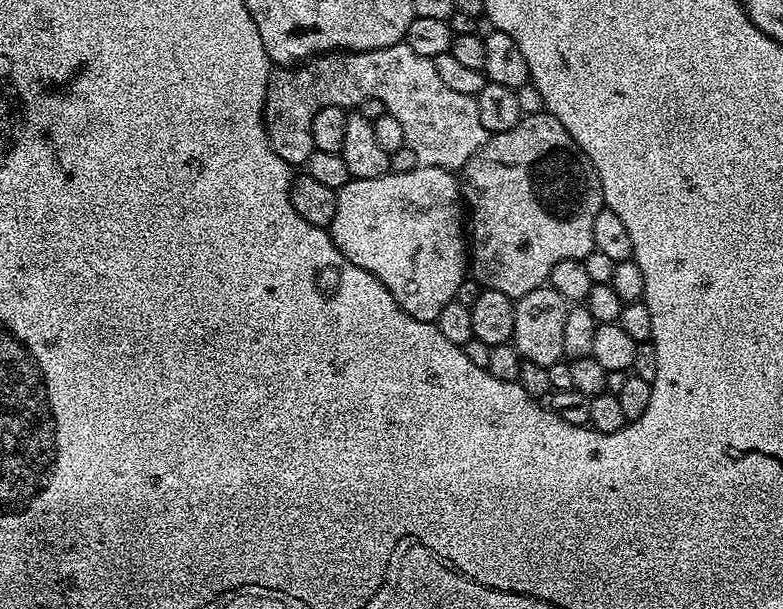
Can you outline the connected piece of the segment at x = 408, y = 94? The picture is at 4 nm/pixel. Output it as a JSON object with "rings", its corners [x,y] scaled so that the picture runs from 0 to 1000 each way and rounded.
{"rings":[[[519,71],[504,72],[488,82],[471,85],[410,85],[372,108],[352,108],[342,120],[340,161],[337,163],[337,212],[342,222],[345,240],[360,266],[369,273],[392,271],[398,243],[391,240],[396,225],[396,200],[401,200],[401,187],[416,174],[432,174],[441,181],[453,179],[467,161],[484,161],[490,182],[503,187],[513,205],[516,235],[533,253],[533,266],[544,276],[591,278],[593,268],[602,259],[614,240],[623,232],[625,217],[610,195],[610,174],[607,158],[584,154],[573,148],[554,117],[554,102],[539,89],[529,89]]]}

